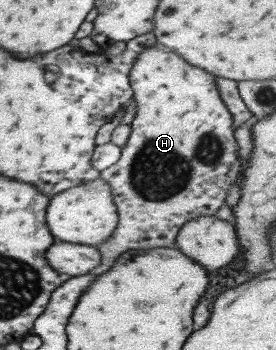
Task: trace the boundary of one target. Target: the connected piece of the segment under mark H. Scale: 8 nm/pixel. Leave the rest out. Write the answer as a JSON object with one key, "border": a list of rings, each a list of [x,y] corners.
{"border":[[[158,43],[136,55],[130,67],[128,80],[136,113],[127,140],[121,147],[119,158],[99,175],[110,187],[112,201],[117,211],[117,221],[110,239],[100,243],[102,261],[91,269],[90,275],[98,275],[112,267],[112,261],[128,249],[152,249],[175,247],[175,237],[184,223],[198,216],[214,216],[226,199],[230,185],[236,185],[243,175],[236,140],[232,136],[232,118],[220,99],[212,75],[200,71],[176,56],[170,50],[162,51]]]}

